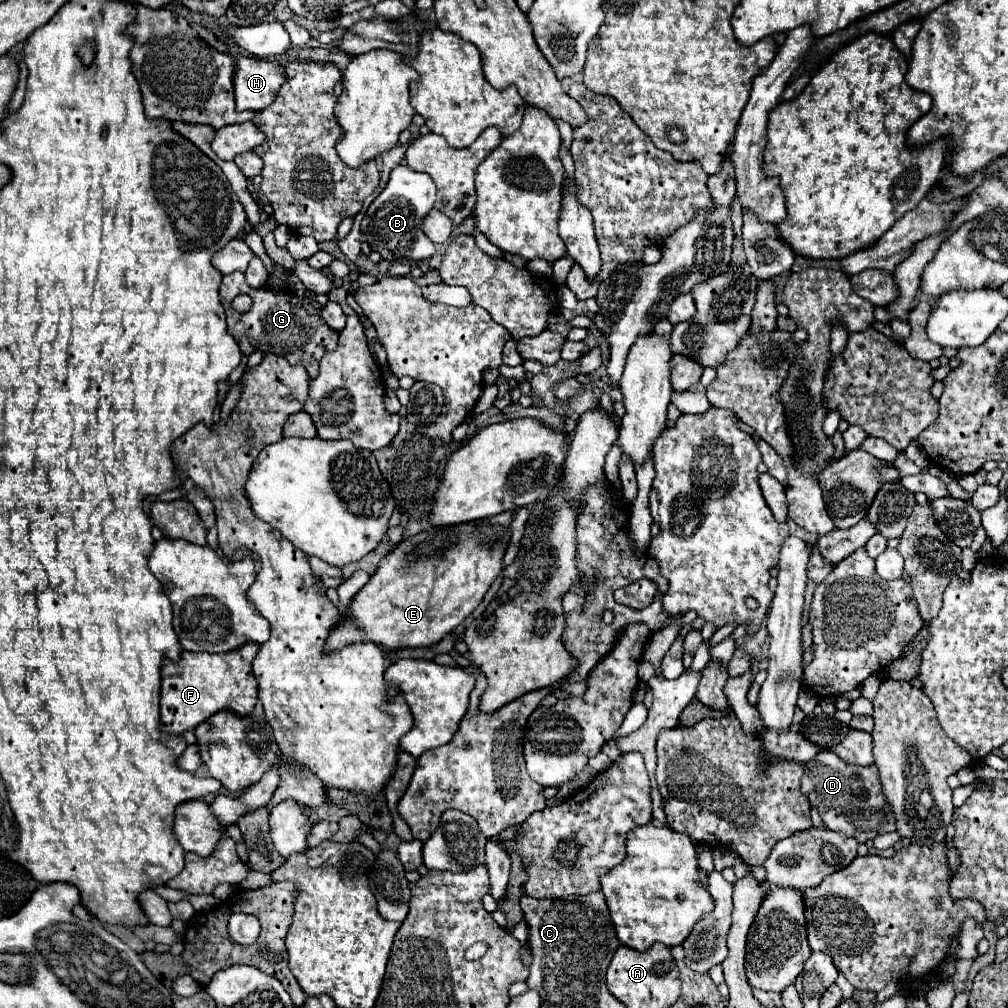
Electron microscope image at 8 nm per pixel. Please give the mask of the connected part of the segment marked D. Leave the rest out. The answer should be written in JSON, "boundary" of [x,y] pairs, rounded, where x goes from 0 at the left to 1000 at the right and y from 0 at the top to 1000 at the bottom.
{"boundary":[[[814,745],[805,755],[799,757],[795,785],[803,791],[803,797],[811,801],[816,816],[822,822],[834,824],[850,832],[852,836],[888,824],[886,805],[878,793],[878,787],[874,785],[874,775],[868,759],[846,761],[836,757],[828,747]]]}

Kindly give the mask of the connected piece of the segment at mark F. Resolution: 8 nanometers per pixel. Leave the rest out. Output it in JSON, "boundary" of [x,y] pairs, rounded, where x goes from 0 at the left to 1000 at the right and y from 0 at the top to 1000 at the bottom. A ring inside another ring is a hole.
{"boundary":[[[245,638],[229,648],[188,648],[182,646],[178,656],[162,654],[160,660],[159,716],[162,727],[180,729],[217,705],[231,705],[239,711],[247,709],[257,695],[255,674],[249,658],[257,640]]]}

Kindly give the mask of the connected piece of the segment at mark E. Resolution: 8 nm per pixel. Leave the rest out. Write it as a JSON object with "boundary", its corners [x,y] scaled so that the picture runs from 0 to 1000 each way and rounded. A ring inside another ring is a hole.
{"boundary":[[[495,509],[495,511],[489,511],[489,513],[483,513],[483,515],[477,515],[477,517],[467,517],[467,519],[459,519],[459,521],[451,521],[451,523],[428,523],[404,537],[398,537],[384,553],[378,555],[372,570],[364,576],[364,580],[356,586],[356,590],[350,594],[350,598],[346,600],[344,604],[344,616],[342,620],[336,620],[334,624],[328,626],[326,634],[324,634],[324,644],[330,646],[330,644],[338,644],[342,640],[348,640],[348,638],[372,638],[372,640],[380,640],[382,644],[386,646],[392,646],[392,644],[398,644],[398,642],[428,642],[432,638],[436,638],[443,628],[447,628],[463,610],[467,610],[471,606],[471,602],[479,596],[483,584],[489,580],[491,572],[499,566],[499,551],[501,551],[501,545],[505,541],[505,535],[507,535],[507,519],[509,515],[509,509]]]}

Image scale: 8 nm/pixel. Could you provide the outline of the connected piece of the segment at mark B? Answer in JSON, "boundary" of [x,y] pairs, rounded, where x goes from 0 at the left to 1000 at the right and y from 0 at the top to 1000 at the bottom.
{"boundary":[[[394,164],[382,188],[372,195],[372,199],[366,203],[360,219],[358,219],[358,231],[362,239],[368,243],[370,249],[376,249],[380,257],[424,257],[430,255],[434,245],[420,233],[416,227],[420,215],[428,209],[432,201],[432,182],[422,172],[414,172],[404,164]]]}

